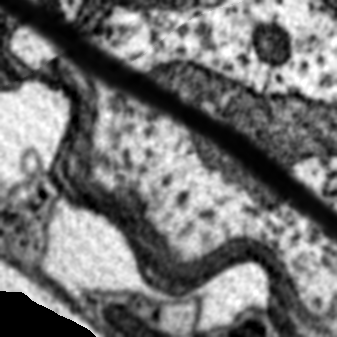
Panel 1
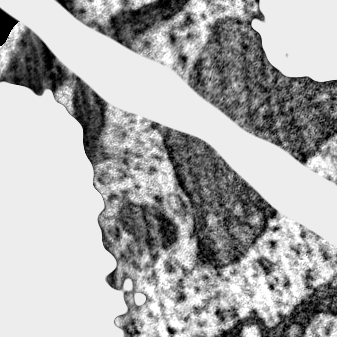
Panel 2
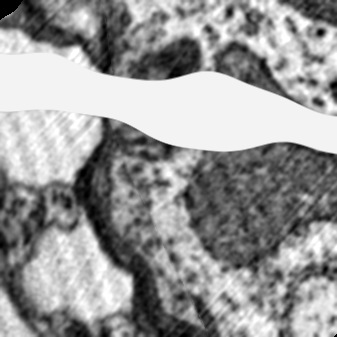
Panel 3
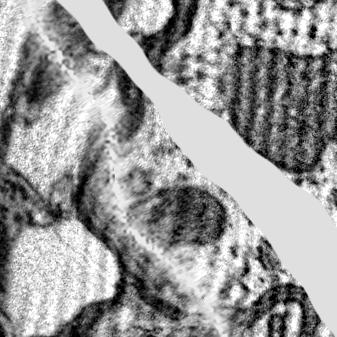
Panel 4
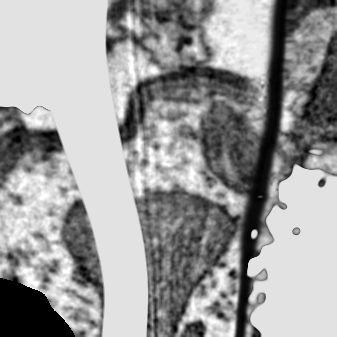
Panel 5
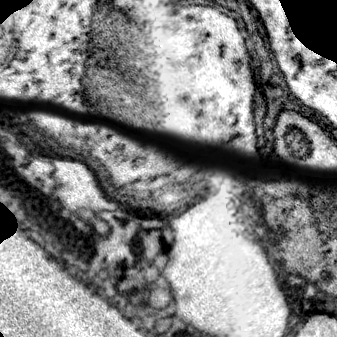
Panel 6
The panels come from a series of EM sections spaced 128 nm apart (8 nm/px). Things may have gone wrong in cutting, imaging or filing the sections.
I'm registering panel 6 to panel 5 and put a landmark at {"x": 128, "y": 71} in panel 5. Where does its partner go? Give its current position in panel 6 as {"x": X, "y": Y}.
{"x": 96, "y": 216}

